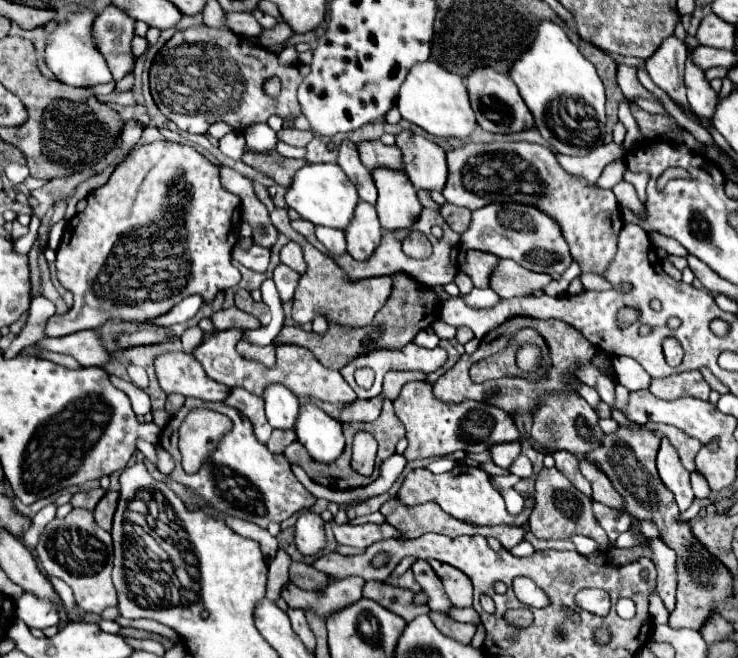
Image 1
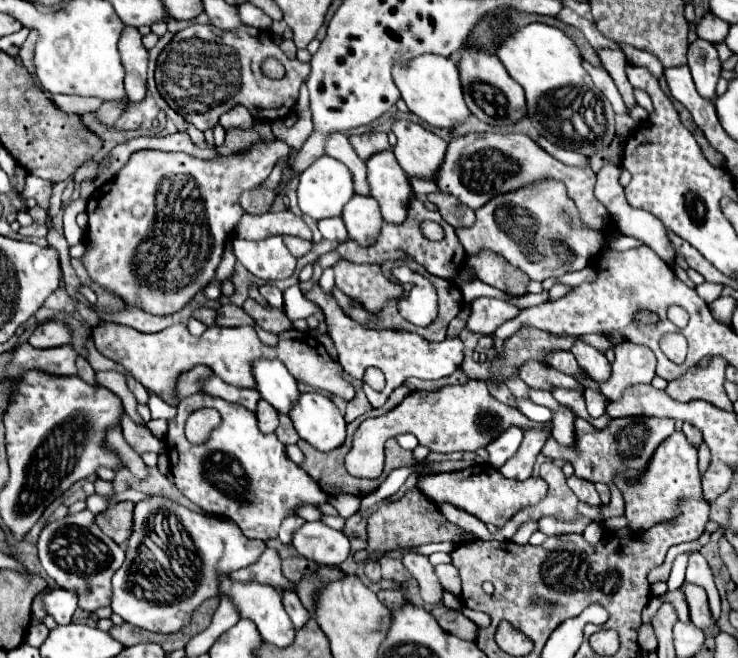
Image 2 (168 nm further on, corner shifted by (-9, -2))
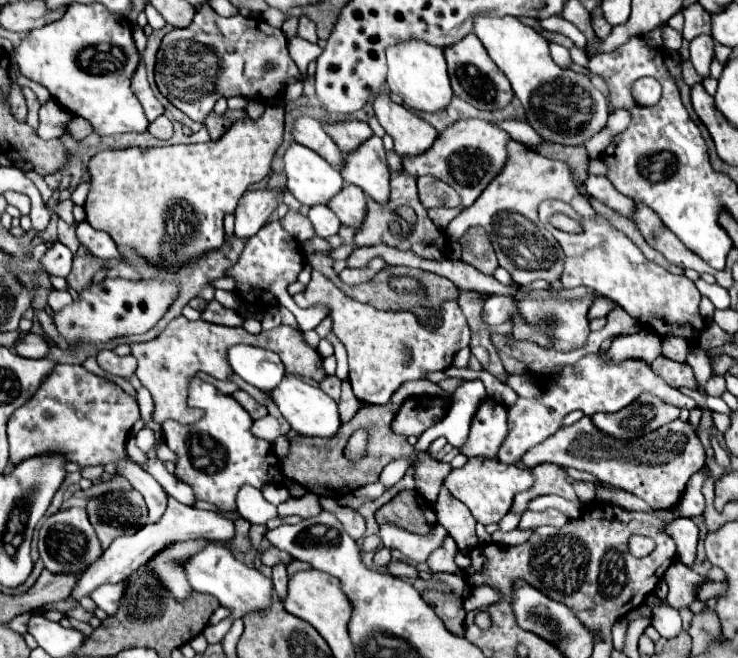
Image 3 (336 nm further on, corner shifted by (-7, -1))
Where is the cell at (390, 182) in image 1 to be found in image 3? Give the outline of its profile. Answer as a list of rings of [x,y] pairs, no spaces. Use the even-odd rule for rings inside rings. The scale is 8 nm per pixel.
[[[372,135],[360,147],[346,153],[340,173],[346,183],[358,185],[374,201],[388,201],[390,169],[386,163],[386,149],[380,137]]]

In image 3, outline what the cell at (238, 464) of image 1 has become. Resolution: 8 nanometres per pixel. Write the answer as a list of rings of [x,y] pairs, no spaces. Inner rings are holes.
[[[192,377],[188,383],[188,405],[202,407],[204,417],[194,425],[180,425],[178,421],[168,419],[162,423],[162,433],[166,445],[178,455],[176,475],[194,489],[198,499],[218,505],[222,513],[234,513],[236,493],[242,485],[258,489],[268,481],[284,481],[284,485],[292,485],[292,481],[282,477],[276,467],[278,459],[272,453],[270,443],[250,433],[252,417],[234,401],[234,397],[216,391],[216,387],[208,381]],[[268,463],[276,463],[274,469],[268,467]]]

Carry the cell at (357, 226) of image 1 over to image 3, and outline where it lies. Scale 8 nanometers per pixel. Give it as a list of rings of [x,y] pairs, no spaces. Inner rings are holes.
[[[344,185],[340,193],[336,193],[330,201],[328,207],[336,213],[336,217],[348,225],[358,229],[358,225],[364,221],[366,213],[366,193],[356,187],[356,185]]]

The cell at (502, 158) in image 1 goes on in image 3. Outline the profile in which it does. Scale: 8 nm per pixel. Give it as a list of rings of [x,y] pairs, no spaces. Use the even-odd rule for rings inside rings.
[[[458,119],[436,137],[434,145],[428,151],[416,157],[404,157],[402,167],[406,173],[414,177],[426,173],[438,177],[440,181],[456,189],[464,207],[470,207],[486,189],[486,185],[492,181],[492,177],[496,177],[496,173],[500,173],[500,169],[504,167],[508,141],[510,135],[500,127],[496,127],[494,123],[482,119]]]

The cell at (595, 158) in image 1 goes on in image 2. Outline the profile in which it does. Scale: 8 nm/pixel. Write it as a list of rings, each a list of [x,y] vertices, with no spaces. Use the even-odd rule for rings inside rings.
[[[540,138],[538,144],[540,144],[548,154],[552,154],[556,160],[560,160],[560,162],[564,162],[564,164],[568,164],[568,166],[578,166],[578,168],[588,168],[588,166],[590,166],[590,162],[588,162],[586,156],[582,156],[582,154],[578,154],[578,152],[572,152],[572,150],[564,150],[564,148],[548,142],[546,138]]]

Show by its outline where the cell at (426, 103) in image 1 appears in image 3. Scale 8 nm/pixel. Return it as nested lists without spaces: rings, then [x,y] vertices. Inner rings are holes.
[[[404,39],[396,45],[386,47],[386,57],[388,57],[388,87],[392,93],[404,99],[406,107],[434,113],[448,105],[454,93],[450,89],[446,61],[440,47],[434,47],[422,39]]]

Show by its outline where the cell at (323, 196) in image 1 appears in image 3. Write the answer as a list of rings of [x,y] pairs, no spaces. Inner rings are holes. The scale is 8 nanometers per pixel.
[[[292,143],[284,151],[284,173],[286,189],[308,207],[328,203],[328,197],[334,197],[344,187],[344,179],[336,167],[298,143]]]

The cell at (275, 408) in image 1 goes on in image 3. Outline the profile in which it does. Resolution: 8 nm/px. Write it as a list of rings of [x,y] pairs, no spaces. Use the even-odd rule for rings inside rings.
[[[234,345],[226,353],[228,363],[236,375],[258,389],[274,389],[284,377],[284,365],[276,353],[252,345]]]

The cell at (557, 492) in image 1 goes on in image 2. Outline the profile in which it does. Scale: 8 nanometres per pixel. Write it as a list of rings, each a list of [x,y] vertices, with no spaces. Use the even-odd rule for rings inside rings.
[[[544,462],[540,466],[540,478],[546,480],[546,484],[548,484],[548,496],[542,500],[542,504],[520,510],[508,522],[508,526],[498,528],[496,534],[484,532],[484,534],[476,534],[476,538],[480,538],[480,540],[510,540],[524,522],[534,522],[542,516],[554,516],[554,518],[566,520],[566,522],[574,522],[576,518],[580,518],[580,512],[578,512],[578,502],[580,500],[568,488],[562,468],[552,464],[552,462]]]

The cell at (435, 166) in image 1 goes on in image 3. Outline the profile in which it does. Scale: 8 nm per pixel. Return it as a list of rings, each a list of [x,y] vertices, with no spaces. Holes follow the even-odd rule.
[[[386,91],[374,95],[372,105],[378,123],[394,139],[394,151],[400,157],[424,153],[434,143],[438,131],[414,111],[394,103]]]

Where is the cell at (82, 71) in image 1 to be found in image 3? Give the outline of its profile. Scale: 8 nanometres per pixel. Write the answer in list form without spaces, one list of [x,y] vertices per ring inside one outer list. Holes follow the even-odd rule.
[[[72,3],[66,15],[60,21],[48,23],[40,29],[34,29],[26,35],[26,39],[10,51],[10,59],[18,65],[20,73],[40,85],[44,85],[50,95],[72,115],[90,121],[94,133],[100,137],[104,135],[118,135],[118,133],[144,133],[148,131],[150,121],[144,115],[144,109],[136,95],[130,89],[132,75],[140,63],[140,53],[132,39],[130,21],[122,15],[108,11],[102,3]]]

